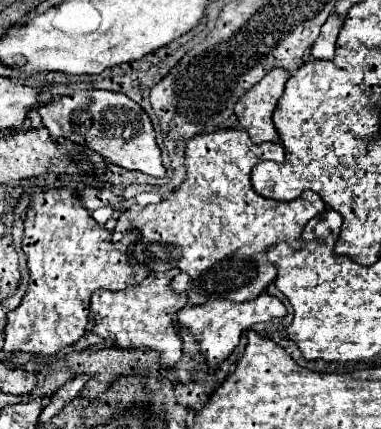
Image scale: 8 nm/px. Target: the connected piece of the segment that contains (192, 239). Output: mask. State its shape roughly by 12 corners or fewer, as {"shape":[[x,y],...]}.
{"shape":[[244,129],[186,143],[186,179],[124,215],[134,257],[192,305],[256,299],[266,251],[326,211],[260,197],[284,159]]}

